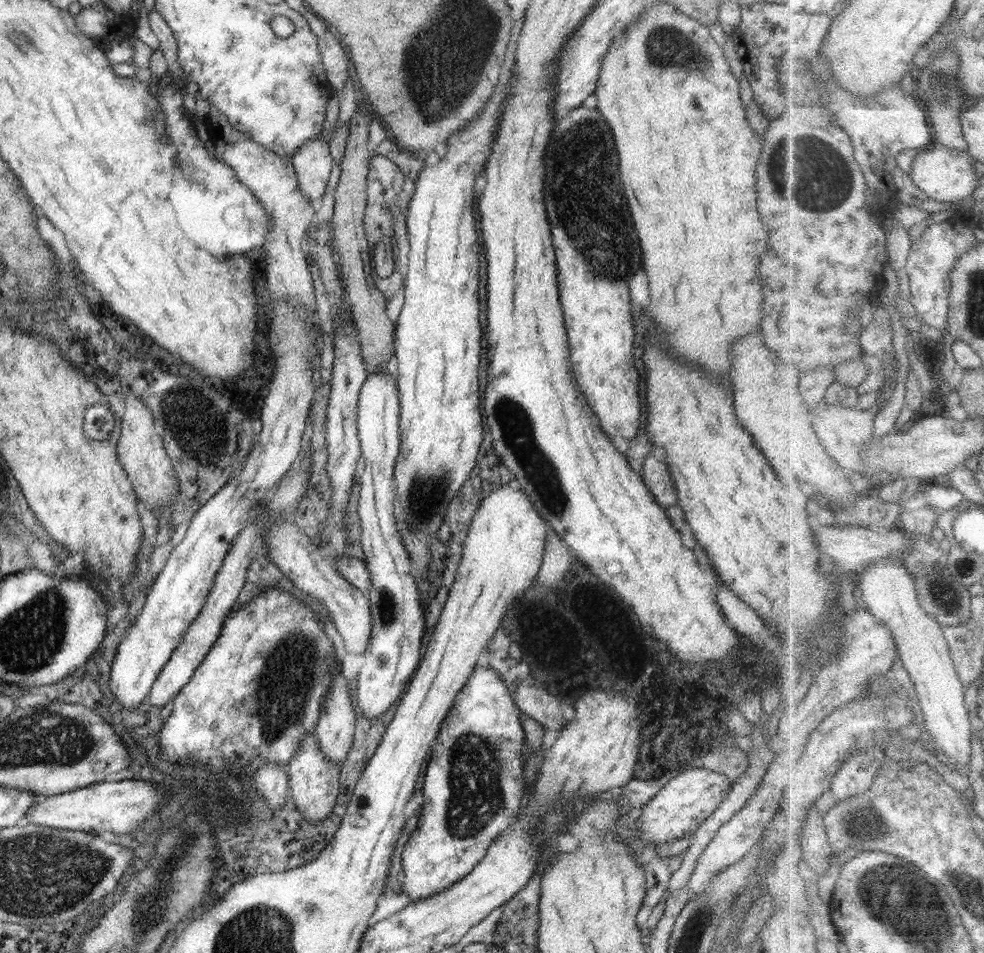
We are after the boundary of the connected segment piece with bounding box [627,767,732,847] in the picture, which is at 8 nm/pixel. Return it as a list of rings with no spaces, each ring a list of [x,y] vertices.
[[[694,767],[678,773],[648,801],[638,821],[627,830],[650,836],[651,846],[676,840],[684,834],[693,834],[700,825],[720,806],[724,798],[732,791],[732,782],[728,776],[714,772],[709,768]]]

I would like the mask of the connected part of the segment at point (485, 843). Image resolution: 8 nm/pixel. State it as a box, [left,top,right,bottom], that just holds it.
[402,664,527,903]

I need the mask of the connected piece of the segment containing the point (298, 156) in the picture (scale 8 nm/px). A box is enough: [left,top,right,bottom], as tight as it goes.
[291,133,334,203]

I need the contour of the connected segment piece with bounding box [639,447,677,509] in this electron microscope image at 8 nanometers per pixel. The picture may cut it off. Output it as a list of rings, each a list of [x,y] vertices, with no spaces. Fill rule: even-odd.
[[[652,447],[652,451],[643,460],[639,473],[657,503],[666,509],[677,504],[677,490],[668,465],[664,461],[657,460],[654,457],[654,451],[655,449]]]

